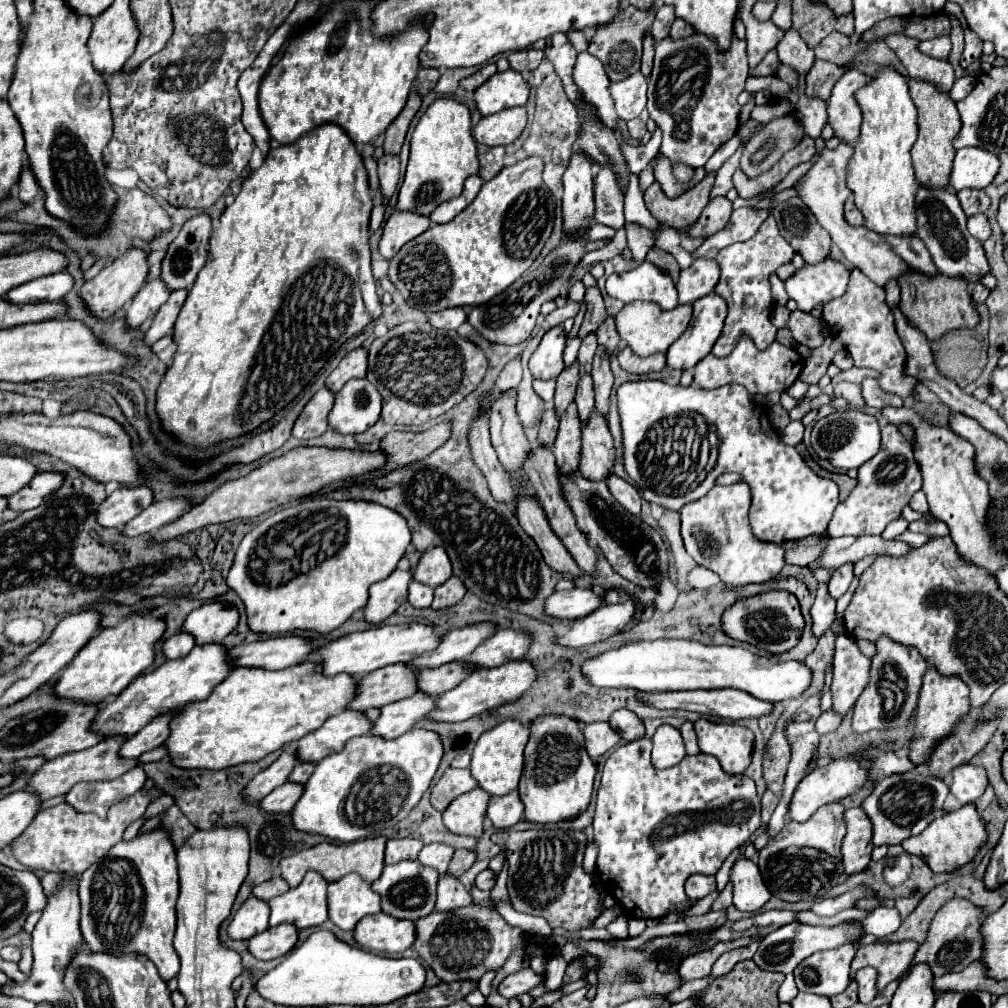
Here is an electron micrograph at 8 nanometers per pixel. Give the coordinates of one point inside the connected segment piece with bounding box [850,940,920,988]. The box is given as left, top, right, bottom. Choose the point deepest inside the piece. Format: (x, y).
(890, 960)

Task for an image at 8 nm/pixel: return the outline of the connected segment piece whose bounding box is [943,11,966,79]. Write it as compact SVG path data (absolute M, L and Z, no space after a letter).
M943 11L943 14L948 16L952 25L949 35L952 43L952 50L950 52L948 61L954 68L955 78L959 79L966 75L965 70L960 67L960 58L964 49L964 30L954 16L947 14L945 11Z

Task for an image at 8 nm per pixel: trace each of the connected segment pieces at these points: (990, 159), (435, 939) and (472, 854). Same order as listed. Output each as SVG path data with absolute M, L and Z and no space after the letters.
M962 148L956 152L954 168L950 174L952 188L960 192L962 188L986 188L998 174L1000 160L996 154L982 148Z
M466 906L452 912L432 912L416 920L414 950L436 972L440 982L480 980L486 972L500 972L510 952L518 946L520 928L504 922L504 918L486 906Z
M460 848L454 852L454 858L450 862L450 868L448 868L448 874L452 876L462 876L472 864L476 862L476 850L466 850L466 848Z

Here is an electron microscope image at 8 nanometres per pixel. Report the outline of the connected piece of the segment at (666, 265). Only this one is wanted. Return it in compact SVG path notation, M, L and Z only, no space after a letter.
M654 246L646 255L646 260L667 272L671 276L672 280L675 283L677 282L680 274L680 267L671 254Z

